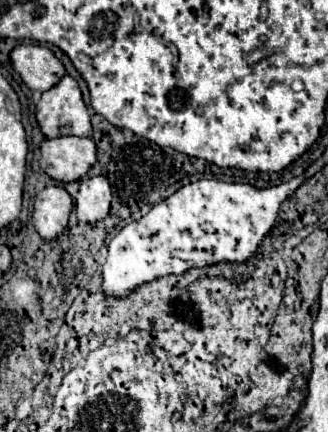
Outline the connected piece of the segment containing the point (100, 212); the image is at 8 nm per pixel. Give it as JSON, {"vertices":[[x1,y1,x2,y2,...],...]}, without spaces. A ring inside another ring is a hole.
{"vertices":[[87,176,81,180,75,200,75,212,79,222,99,222,111,208,111,184,105,176]]}

